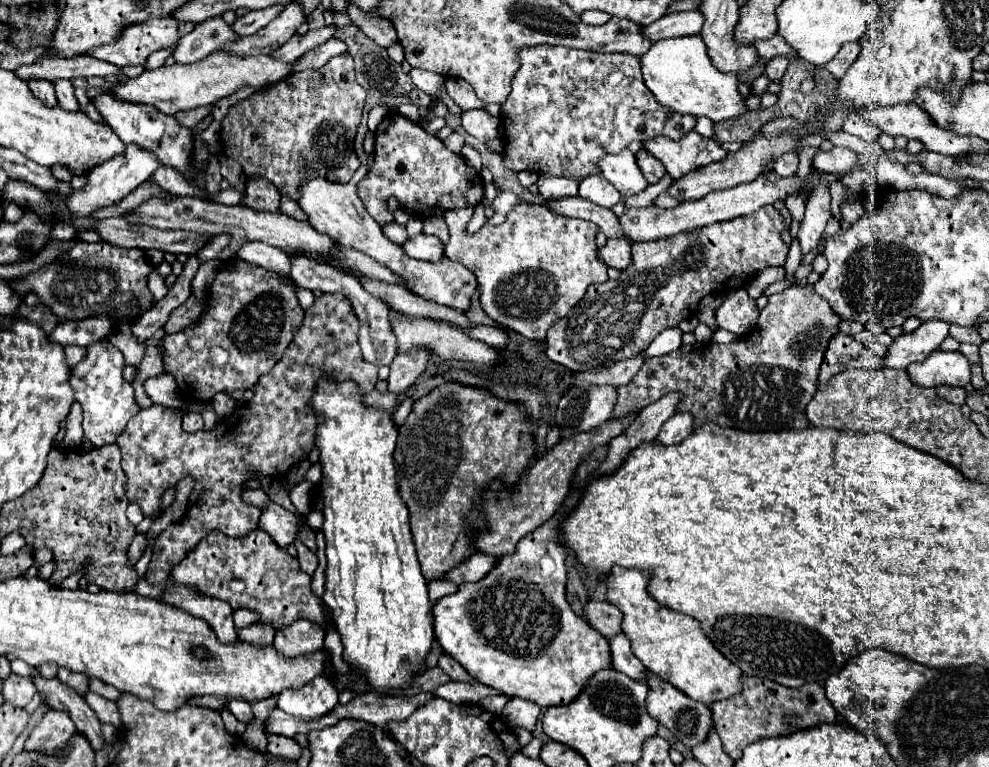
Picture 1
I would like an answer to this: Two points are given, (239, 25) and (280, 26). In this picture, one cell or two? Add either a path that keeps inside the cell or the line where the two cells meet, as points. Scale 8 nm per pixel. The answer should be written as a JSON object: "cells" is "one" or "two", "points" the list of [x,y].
{"cells":"two","points":[[240,36],[254,35],[263,30],[275,17],[278,17],[283,12],[286,6]]}

